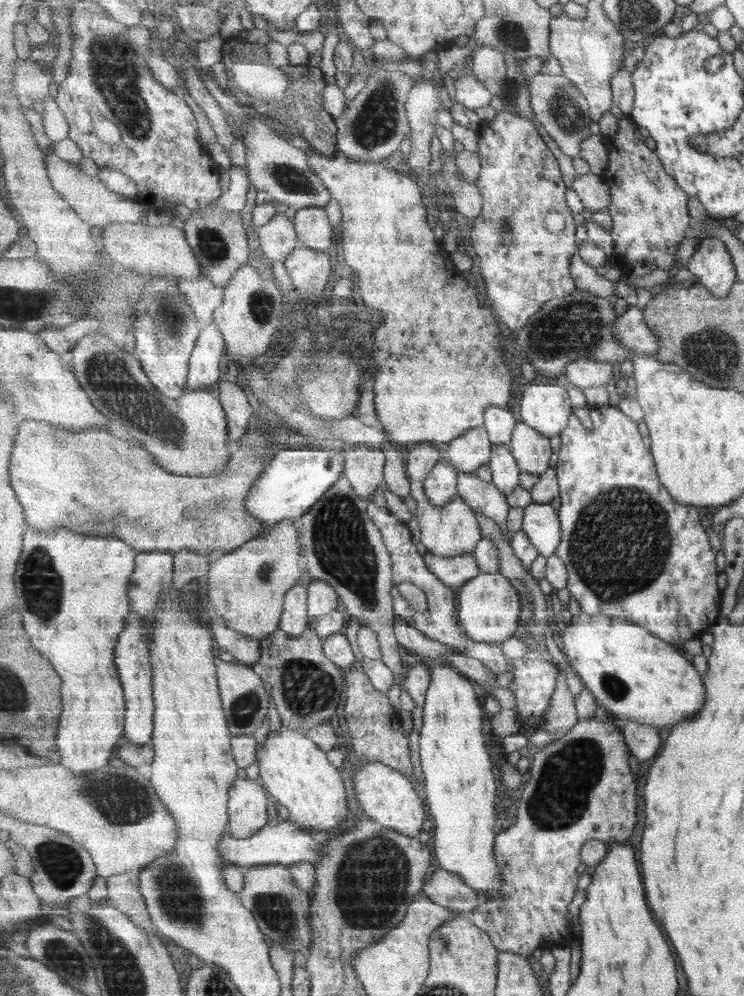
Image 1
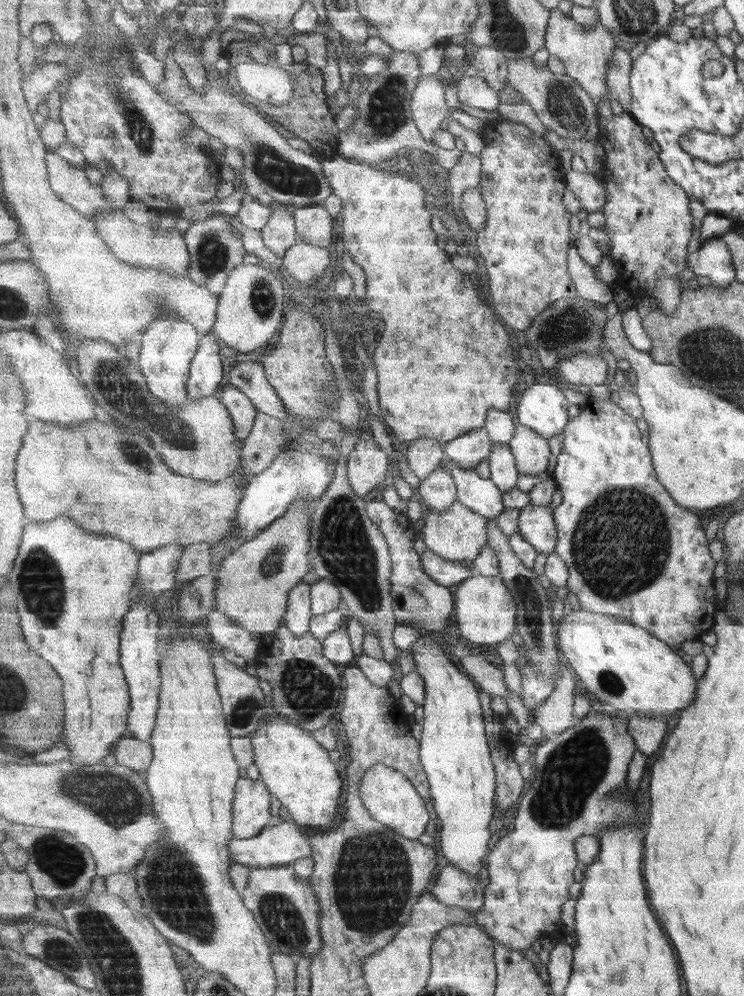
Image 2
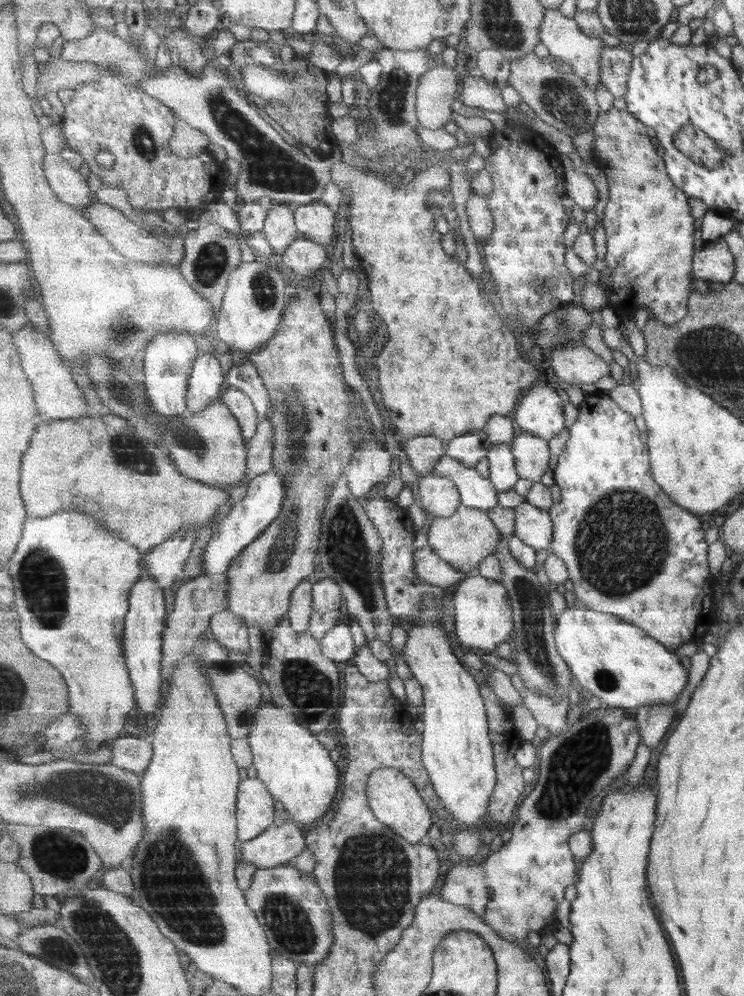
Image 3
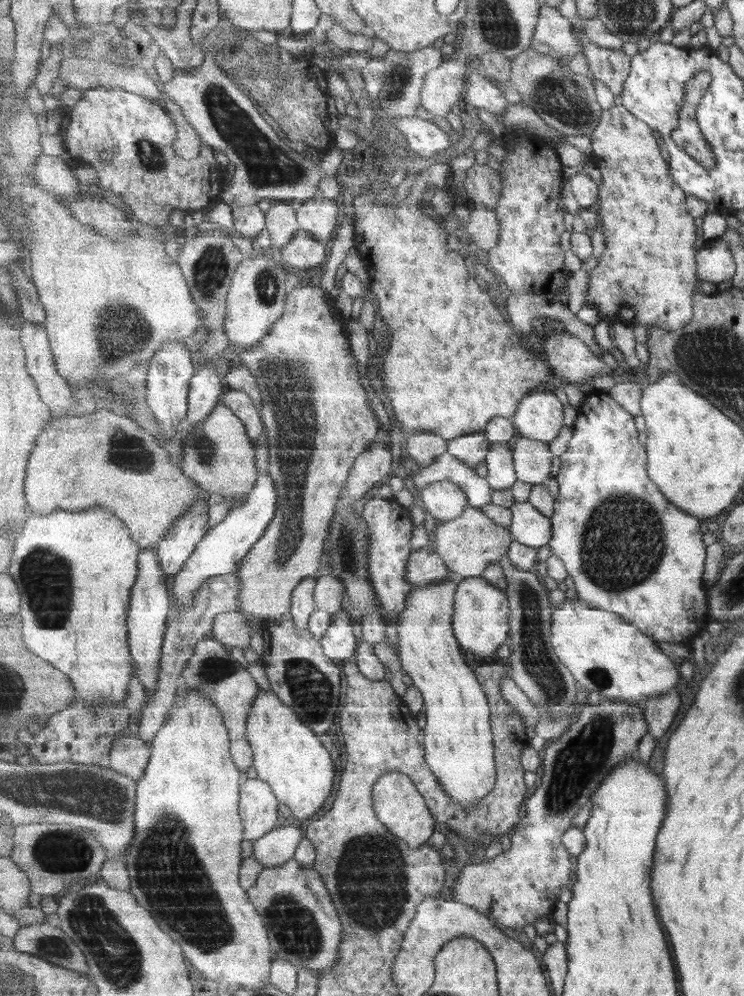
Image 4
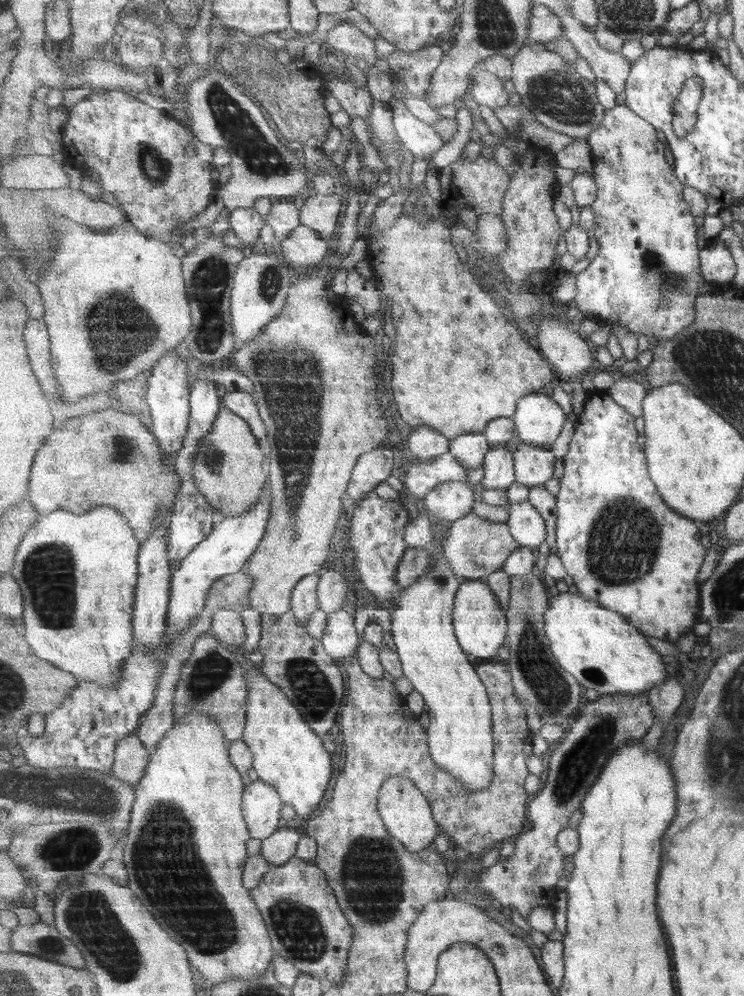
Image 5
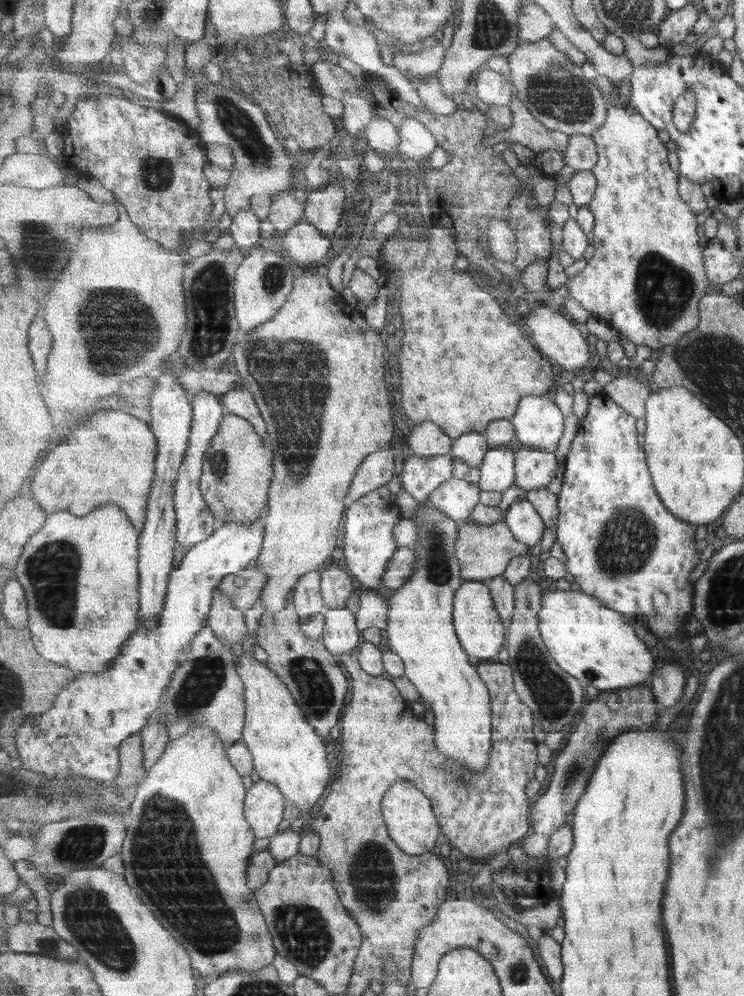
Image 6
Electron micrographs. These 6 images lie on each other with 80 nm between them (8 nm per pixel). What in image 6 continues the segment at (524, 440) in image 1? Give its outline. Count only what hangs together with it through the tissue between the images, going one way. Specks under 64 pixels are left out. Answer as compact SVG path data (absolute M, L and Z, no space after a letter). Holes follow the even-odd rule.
M521 448L515 458L515 485L524 492L545 489L557 476L559 460L553 452Z

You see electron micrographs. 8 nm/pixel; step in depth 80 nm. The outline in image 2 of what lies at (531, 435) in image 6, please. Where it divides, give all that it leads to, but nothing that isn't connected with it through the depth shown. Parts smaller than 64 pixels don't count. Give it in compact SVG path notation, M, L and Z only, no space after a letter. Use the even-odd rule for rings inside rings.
M535 382L523 390L516 414L519 423L549 439L563 433L568 426L571 420L567 412L569 405L559 385L554 382Z

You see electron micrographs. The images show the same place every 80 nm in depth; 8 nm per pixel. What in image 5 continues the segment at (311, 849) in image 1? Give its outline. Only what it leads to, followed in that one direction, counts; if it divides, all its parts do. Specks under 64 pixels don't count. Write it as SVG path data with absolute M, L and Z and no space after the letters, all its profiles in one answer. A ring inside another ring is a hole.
M283 827L269 838L263 839L261 852L271 865L281 866L297 855L298 844L305 833L297 828Z

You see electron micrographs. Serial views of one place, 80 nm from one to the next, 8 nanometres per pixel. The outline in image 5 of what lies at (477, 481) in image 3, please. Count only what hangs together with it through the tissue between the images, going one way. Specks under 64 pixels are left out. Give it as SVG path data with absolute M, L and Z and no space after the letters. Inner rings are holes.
M449 452L425 462L416 460L401 480L405 490L413 494L417 500L424 499L427 493L448 481L469 484L476 492L477 501L482 501L482 494L487 492L483 482L469 479L469 469L463 467Z

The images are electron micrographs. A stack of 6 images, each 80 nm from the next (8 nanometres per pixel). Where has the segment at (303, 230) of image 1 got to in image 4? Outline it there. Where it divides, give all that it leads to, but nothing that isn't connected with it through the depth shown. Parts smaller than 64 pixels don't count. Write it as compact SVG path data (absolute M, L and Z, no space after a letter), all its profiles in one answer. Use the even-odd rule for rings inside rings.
M321 195L302 203L297 214L300 228L310 232L315 240L323 244L334 238L342 216L341 206Z

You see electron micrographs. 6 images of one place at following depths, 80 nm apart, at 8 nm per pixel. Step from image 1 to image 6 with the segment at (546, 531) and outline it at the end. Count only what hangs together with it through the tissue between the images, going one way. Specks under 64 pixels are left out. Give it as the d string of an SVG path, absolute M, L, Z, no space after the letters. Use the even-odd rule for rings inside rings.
M519 499L510 504L506 510L505 522L517 540L535 546L545 534L545 524L533 504L526 499Z

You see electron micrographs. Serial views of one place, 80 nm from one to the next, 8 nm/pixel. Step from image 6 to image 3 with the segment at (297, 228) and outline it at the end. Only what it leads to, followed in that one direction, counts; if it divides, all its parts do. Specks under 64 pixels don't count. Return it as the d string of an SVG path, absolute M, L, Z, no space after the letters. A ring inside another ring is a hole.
M300 237L287 247L280 262L291 268L297 278L304 278L307 274L317 270L326 270L329 264L326 247L311 239Z

